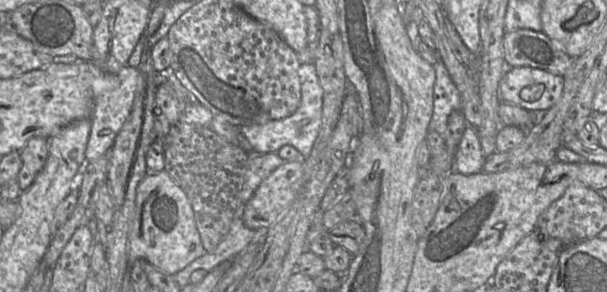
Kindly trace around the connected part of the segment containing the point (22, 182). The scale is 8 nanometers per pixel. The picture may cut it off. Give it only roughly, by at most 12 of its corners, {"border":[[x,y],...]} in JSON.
{"border":[[49,138],[30,139],[19,151],[22,192],[44,167]]}

